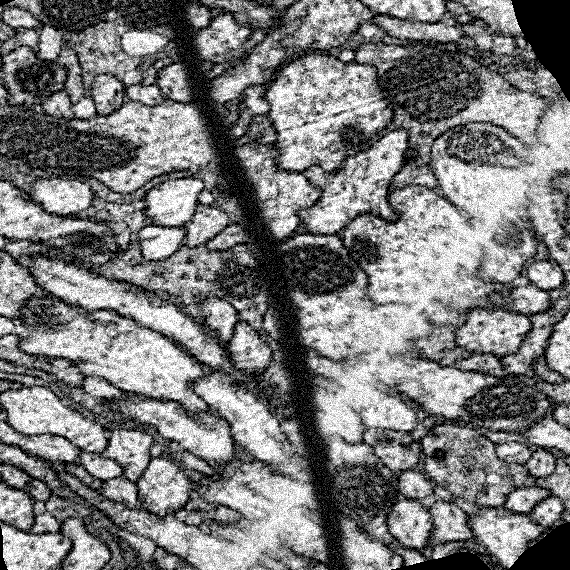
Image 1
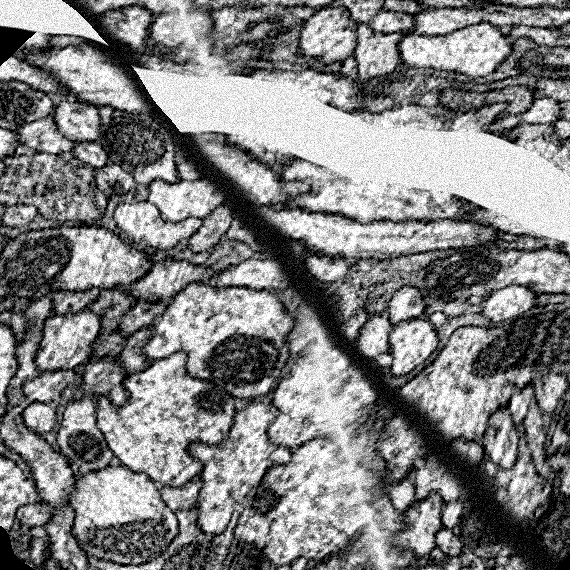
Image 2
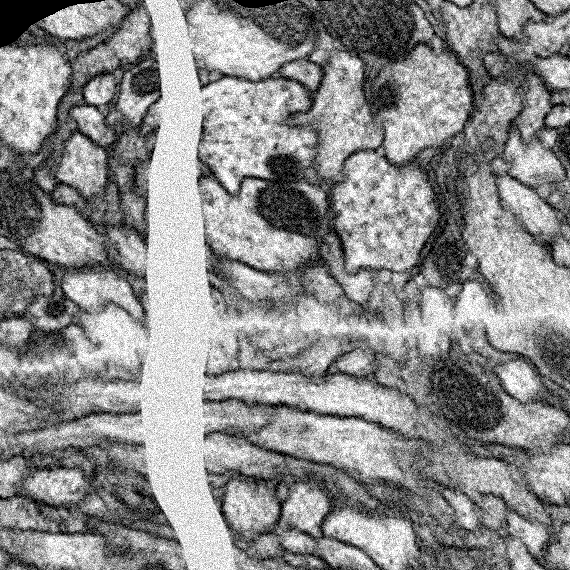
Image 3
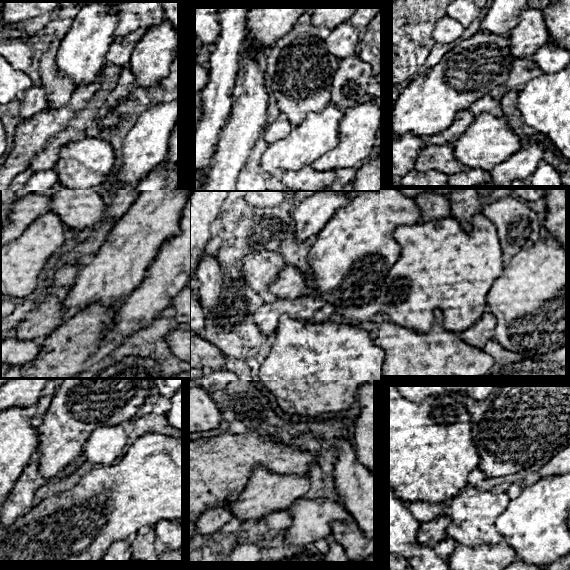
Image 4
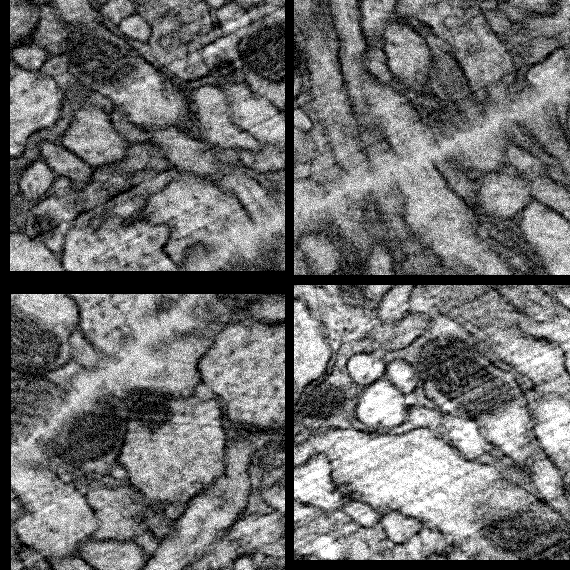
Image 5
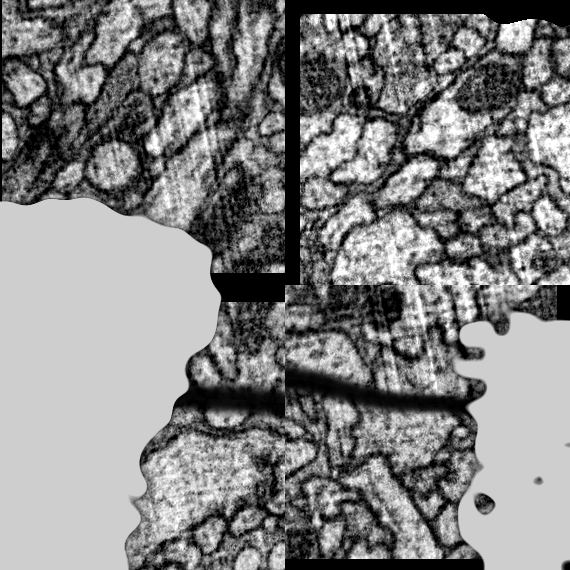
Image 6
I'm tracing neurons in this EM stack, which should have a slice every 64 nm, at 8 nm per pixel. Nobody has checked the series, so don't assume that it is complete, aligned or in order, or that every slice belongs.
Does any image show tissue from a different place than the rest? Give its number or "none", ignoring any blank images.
none

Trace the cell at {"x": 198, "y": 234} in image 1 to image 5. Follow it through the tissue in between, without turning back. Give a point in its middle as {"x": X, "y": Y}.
{"x": 364, "y": 369}

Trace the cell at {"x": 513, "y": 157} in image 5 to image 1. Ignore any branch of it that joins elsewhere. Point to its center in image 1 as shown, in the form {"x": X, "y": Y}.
{"x": 104, "y": 469}

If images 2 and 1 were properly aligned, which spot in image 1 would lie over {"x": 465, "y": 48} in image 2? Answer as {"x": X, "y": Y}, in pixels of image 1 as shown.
{"x": 49, "y": 415}

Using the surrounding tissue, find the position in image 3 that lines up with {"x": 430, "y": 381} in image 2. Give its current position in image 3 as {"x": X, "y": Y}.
{"x": 506, "y": 290}

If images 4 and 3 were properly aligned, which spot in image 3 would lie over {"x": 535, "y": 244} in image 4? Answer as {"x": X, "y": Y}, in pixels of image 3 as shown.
{"x": 153, "y": 60}

